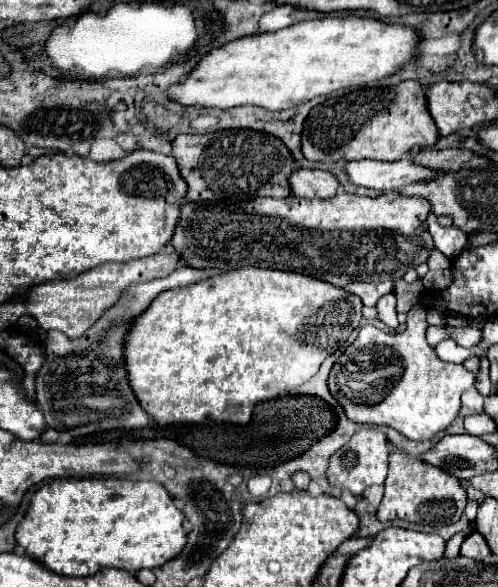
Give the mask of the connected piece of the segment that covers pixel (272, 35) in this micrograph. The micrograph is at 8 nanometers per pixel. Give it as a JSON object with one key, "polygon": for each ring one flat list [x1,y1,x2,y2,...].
{"polygon":[[325,16,315,20,303,20,277,32,263,32,229,42,221,48,213,48,189,74,185,84,169,88,169,96,185,106,205,108,233,108,233,106,261,106,267,110,287,110,305,104,307,100,331,94,347,86,363,86,375,80,385,80,399,72,405,64,419,56,419,44,423,36,419,30,403,24,385,24,371,16]]}

